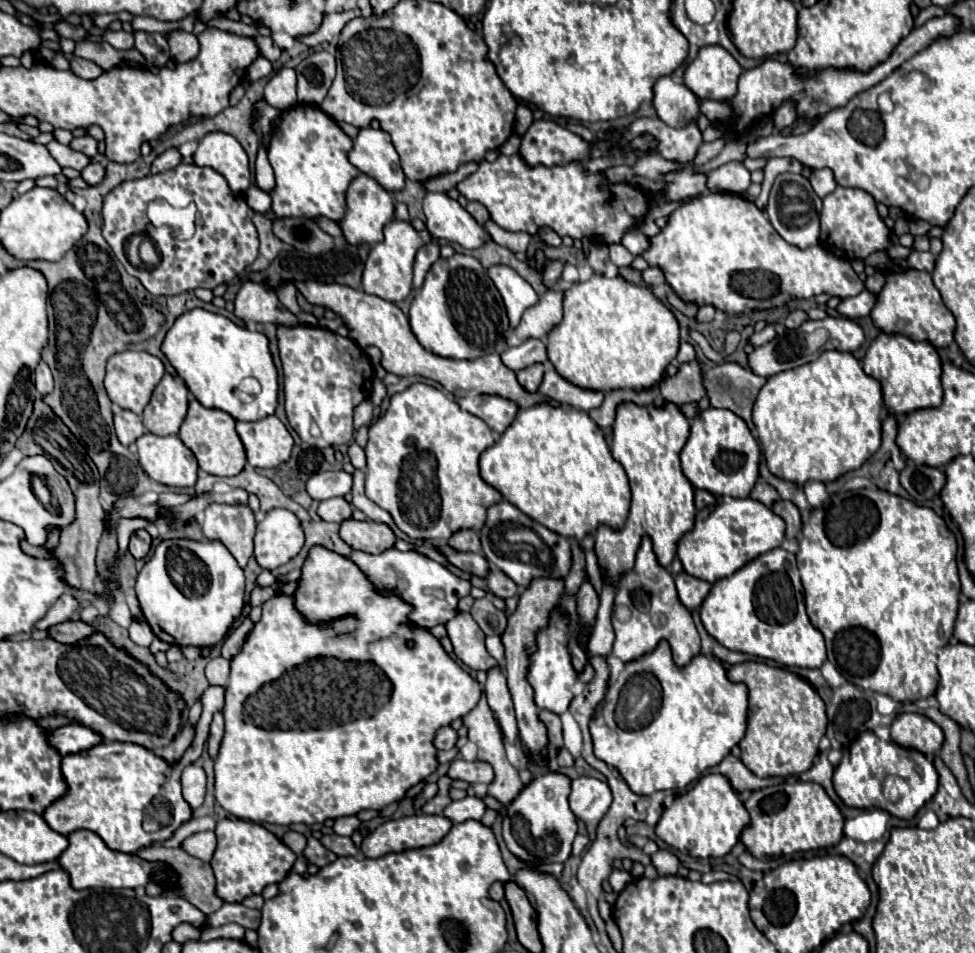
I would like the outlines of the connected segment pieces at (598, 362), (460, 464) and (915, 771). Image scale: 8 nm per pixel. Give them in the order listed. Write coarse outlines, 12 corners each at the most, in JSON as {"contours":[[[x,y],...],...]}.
{"contours":[[[650,288],[564,292],[548,360],[580,388],[640,390],[678,354]],[[412,384],[370,426],[366,496],[410,538],[480,530],[494,432]],[[862,732],[834,770],[846,806],[910,820],[934,796],[922,752]]]}

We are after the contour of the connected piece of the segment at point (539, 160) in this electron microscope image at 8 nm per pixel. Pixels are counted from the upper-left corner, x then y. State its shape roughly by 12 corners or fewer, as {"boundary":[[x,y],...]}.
{"boundary":[[554,120],[522,136],[528,164],[588,158],[588,144]]}

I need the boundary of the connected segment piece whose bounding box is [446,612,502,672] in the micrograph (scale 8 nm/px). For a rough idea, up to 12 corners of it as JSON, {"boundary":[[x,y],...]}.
{"boundary":[[468,612],[446,624],[454,654],[472,670],[502,666]]}

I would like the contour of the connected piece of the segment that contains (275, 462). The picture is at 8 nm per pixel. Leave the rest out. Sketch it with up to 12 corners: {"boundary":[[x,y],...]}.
{"boundary":[[276,416],[236,422],[254,468],[290,460],[294,440]]}

